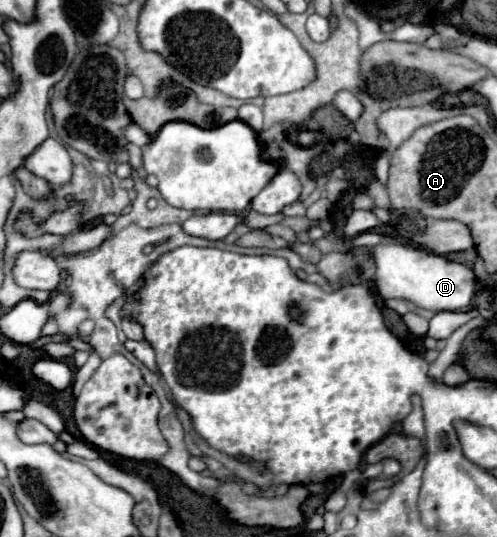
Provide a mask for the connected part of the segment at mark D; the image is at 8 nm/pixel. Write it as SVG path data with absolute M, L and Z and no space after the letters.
M384 243L374 247L376 253L376 287L378 293L388 299L406 299L422 309L430 311L460 311L472 307L476 293L476 275L462 263L448 261L446 257L426 253L400 243Z

